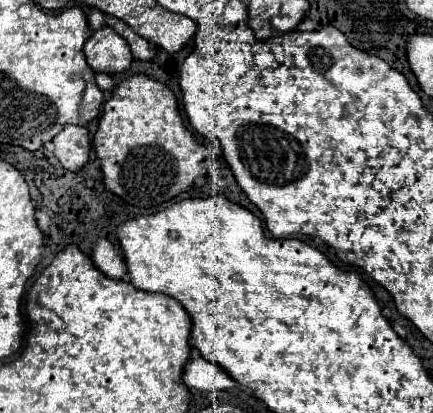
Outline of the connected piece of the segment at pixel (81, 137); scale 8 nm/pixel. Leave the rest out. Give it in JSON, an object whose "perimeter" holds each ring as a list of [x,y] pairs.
{"perimeter":[[[67,124],[63,130],[53,138],[55,156],[59,158],[61,166],[77,172],[89,160],[89,130],[85,126]]]}

